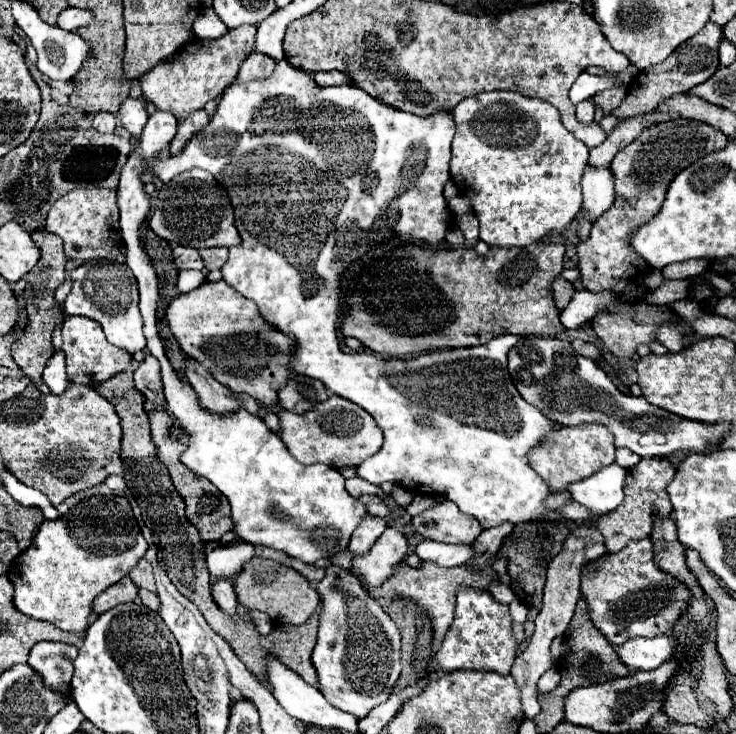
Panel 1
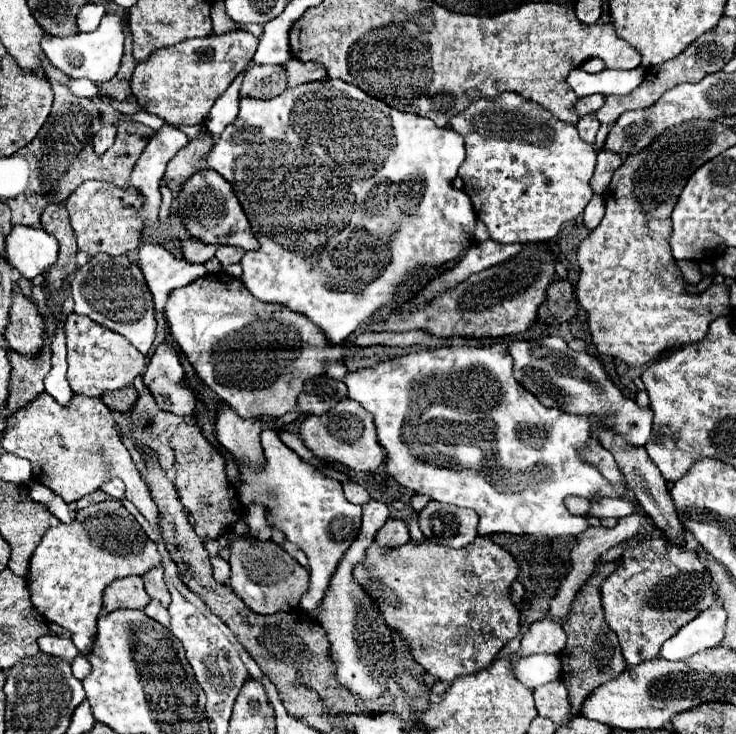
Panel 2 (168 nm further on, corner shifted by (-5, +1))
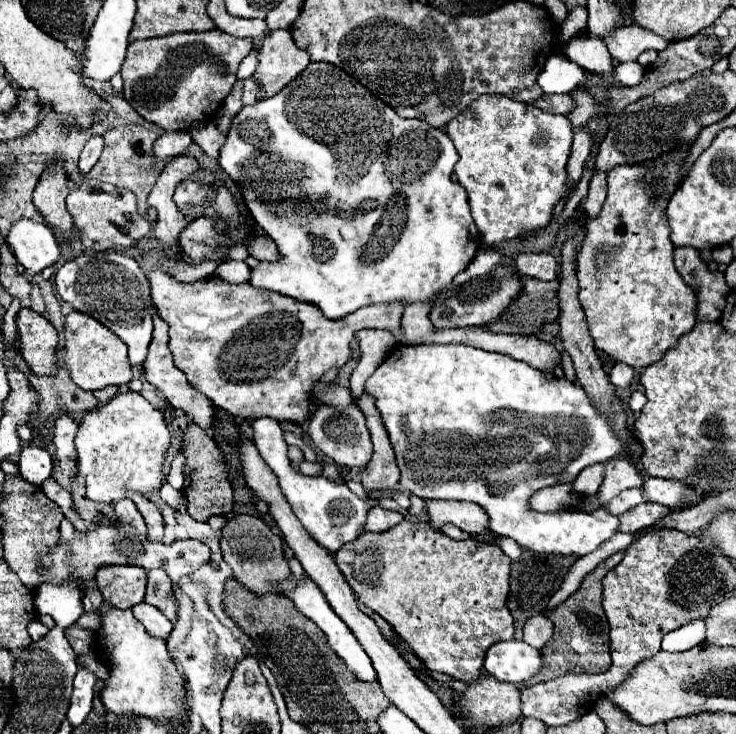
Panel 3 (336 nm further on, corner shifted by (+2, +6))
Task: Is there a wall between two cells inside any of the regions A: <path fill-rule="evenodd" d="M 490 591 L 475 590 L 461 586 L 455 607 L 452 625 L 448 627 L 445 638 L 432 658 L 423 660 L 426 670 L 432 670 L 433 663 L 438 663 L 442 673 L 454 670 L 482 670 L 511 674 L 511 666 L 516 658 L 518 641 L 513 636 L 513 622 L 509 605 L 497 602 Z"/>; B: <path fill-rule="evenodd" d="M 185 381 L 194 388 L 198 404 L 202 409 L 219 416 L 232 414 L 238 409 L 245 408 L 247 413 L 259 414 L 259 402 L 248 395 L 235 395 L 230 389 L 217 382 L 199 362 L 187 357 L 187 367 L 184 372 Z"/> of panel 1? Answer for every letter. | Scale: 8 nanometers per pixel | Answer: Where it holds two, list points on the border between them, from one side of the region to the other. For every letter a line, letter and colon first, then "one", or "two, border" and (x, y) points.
A: one
B: one

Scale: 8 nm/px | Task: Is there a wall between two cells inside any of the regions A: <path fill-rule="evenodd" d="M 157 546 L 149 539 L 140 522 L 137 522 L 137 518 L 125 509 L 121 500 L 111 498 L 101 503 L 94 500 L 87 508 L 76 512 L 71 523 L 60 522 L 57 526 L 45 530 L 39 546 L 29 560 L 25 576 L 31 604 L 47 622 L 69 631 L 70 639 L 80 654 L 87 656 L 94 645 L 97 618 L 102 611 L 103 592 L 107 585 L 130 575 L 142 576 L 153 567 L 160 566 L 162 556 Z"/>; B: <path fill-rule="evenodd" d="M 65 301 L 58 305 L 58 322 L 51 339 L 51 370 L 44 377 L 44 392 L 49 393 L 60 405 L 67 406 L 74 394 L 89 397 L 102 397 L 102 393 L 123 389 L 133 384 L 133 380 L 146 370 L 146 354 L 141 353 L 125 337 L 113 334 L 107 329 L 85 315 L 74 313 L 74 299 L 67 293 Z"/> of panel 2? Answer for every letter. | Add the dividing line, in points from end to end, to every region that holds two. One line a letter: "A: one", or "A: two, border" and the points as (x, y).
A: one
B: two, border (73, 313), (65, 320), (64, 334), (67, 363), (66, 381), (74, 393)

